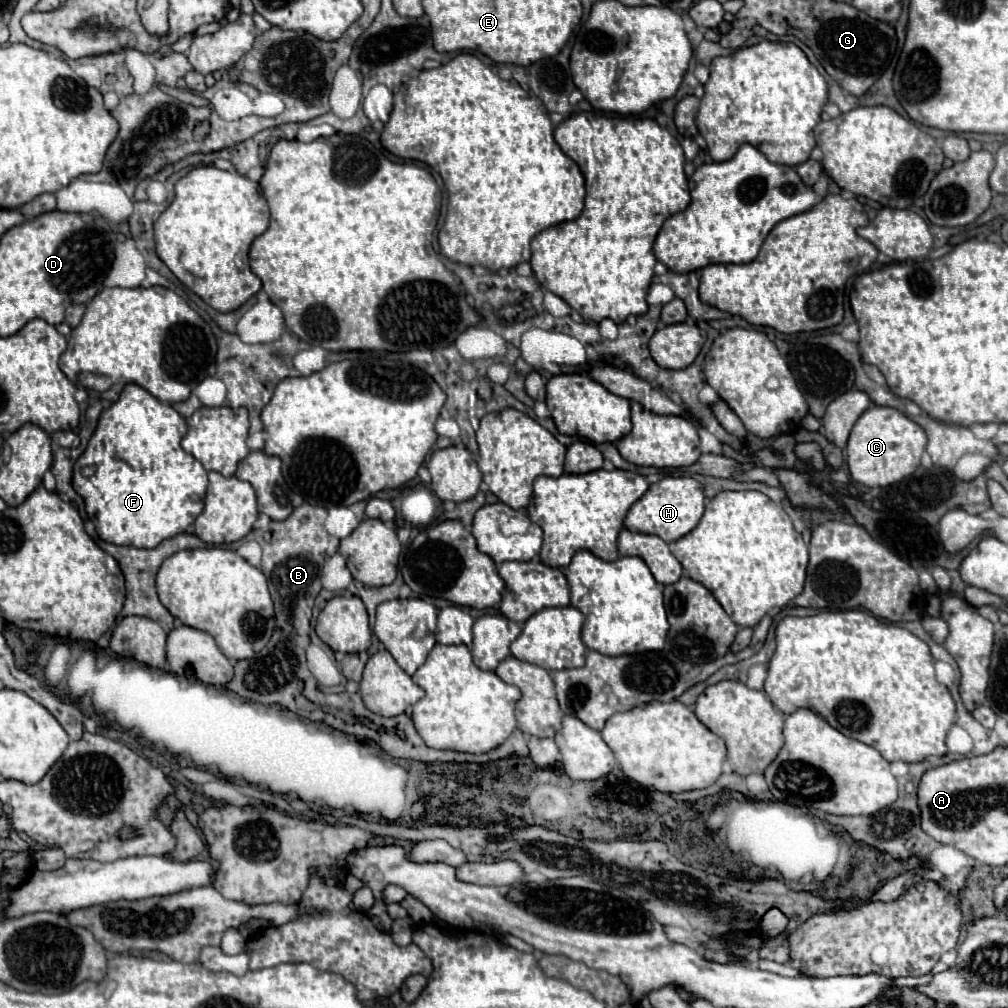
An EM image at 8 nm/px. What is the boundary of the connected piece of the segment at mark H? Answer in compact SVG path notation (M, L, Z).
M666 476L660 482L650 484L648 492L632 504L632 508L626 514L624 526L632 532L656 534L668 544L676 542L678 538L692 532L696 528L696 524L700 522L700 518L704 514L704 498L706 498L704 490L702 490L700 482L696 482L694 478L690 478L690 476L686 476L686 478Z

